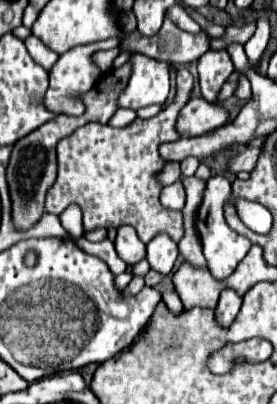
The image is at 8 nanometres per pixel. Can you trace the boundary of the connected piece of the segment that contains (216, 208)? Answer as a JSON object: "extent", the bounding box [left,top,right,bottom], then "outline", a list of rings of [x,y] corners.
{"extent":[195,175,251,281],"outline":[[[215,175],[207,181],[207,189],[205,189],[205,195],[203,195],[203,203],[197,211],[197,221],[195,221],[195,229],[201,237],[202,251],[207,257],[207,267],[211,271],[211,275],[217,279],[217,281],[223,281],[227,279],[235,267],[241,263],[241,259],[249,253],[251,249],[251,241],[243,235],[239,235],[227,225],[225,217],[223,215],[224,205],[231,199],[231,183],[227,177],[223,175]]]}

